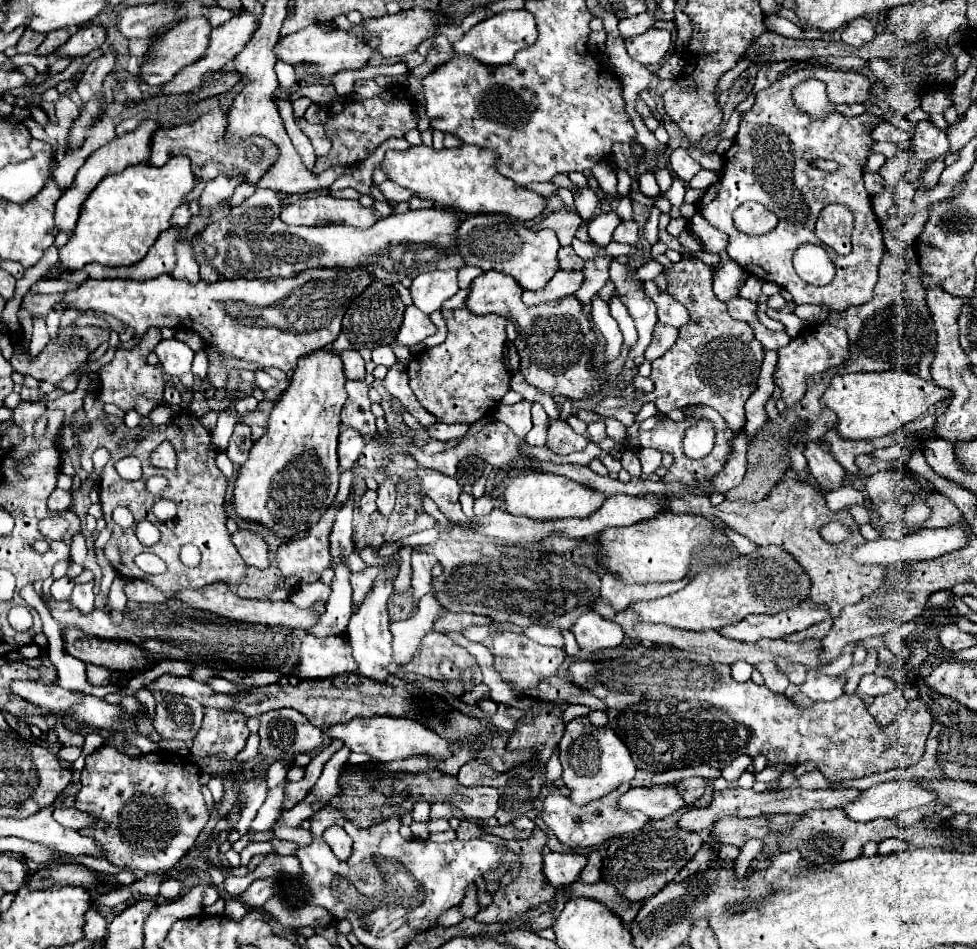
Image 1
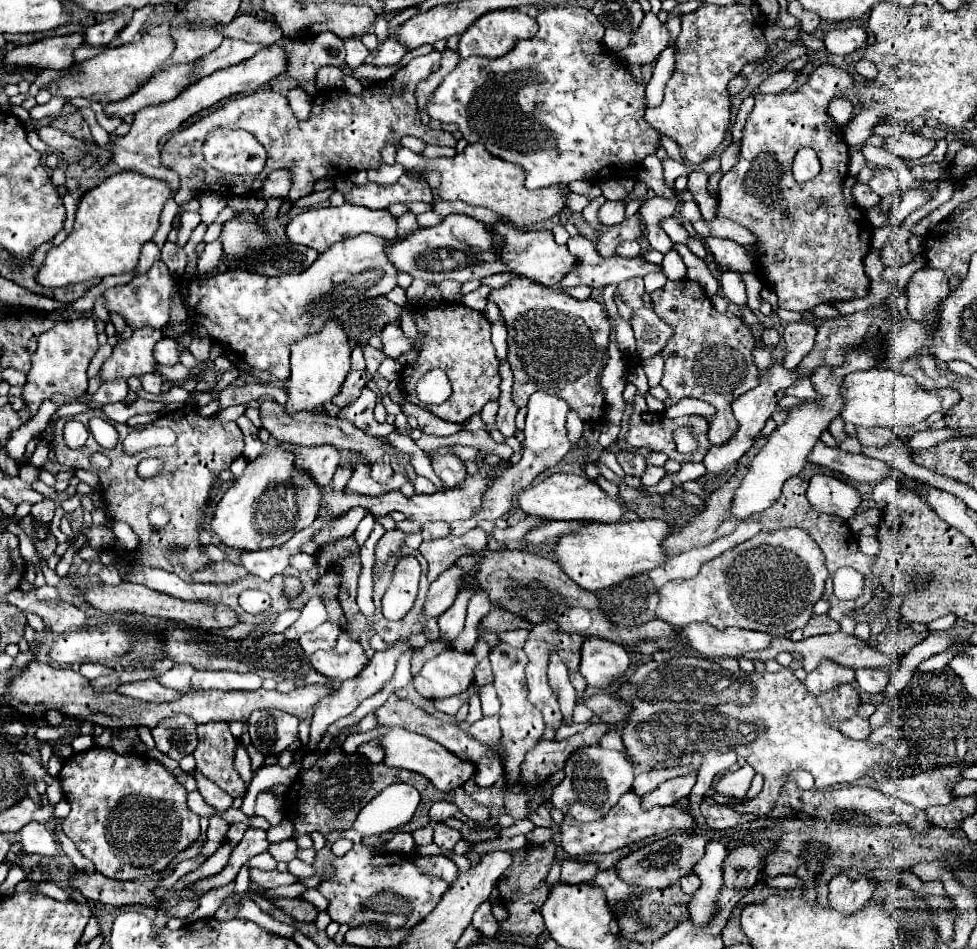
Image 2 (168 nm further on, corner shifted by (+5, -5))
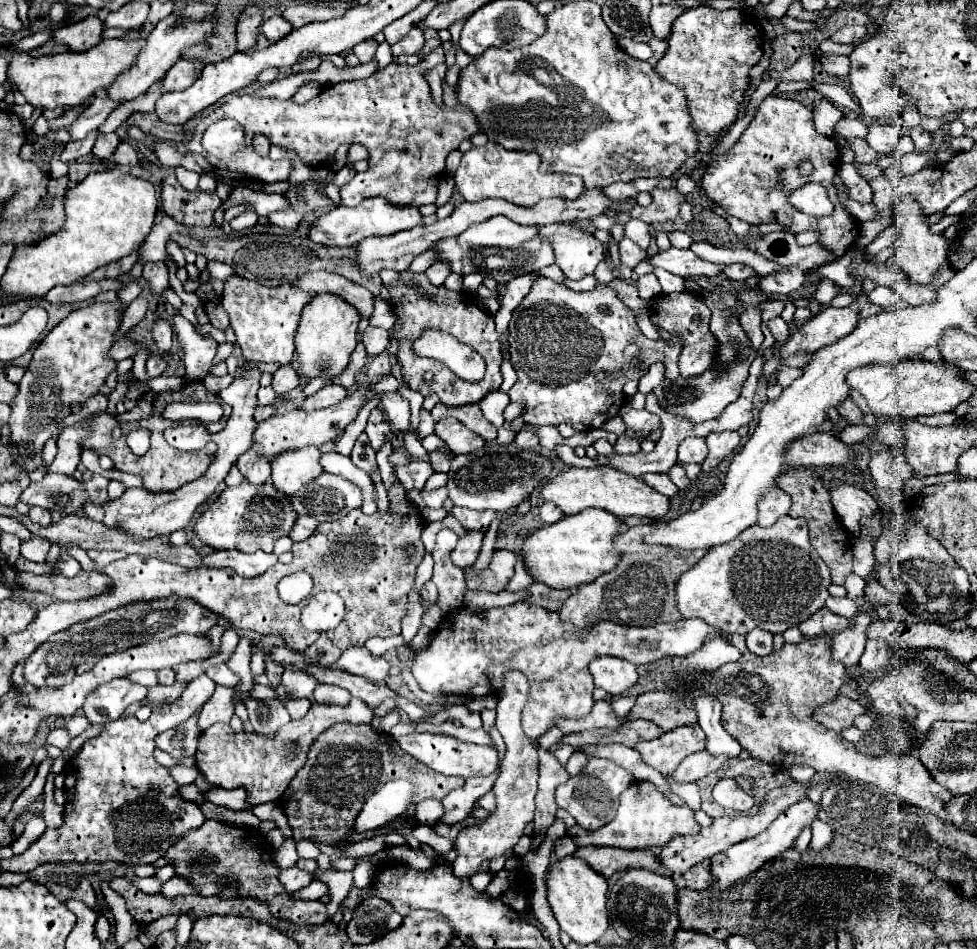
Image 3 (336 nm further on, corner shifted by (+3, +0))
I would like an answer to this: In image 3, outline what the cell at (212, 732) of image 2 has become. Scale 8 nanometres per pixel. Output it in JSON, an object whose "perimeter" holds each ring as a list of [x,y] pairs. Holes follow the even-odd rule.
{"perimeter":[[[352,698],[346,708],[326,706],[326,704],[312,704],[308,714],[300,720],[292,720],[286,728],[280,728],[275,734],[259,735],[257,732],[234,732],[228,724],[212,724],[204,730],[198,738],[198,752],[196,752],[196,768],[200,774],[218,788],[236,790],[244,788],[248,804],[256,806],[262,802],[276,802],[290,786],[290,780],[296,776],[298,768],[306,764],[308,750],[312,742],[338,722],[350,724],[366,724],[370,726],[374,718],[374,710],[362,700]]]}

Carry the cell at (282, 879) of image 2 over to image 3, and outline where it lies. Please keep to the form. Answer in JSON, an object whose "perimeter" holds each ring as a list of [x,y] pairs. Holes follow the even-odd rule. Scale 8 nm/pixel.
{"perimeter":[[[286,868],[286,870],[280,872],[278,880],[280,880],[280,884],[284,886],[284,890],[286,890],[288,894],[294,894],[294,892],[306,888],[306,886],[314,880],[314,874],[304,872],[304,870],[300,870],[300,868]]]}

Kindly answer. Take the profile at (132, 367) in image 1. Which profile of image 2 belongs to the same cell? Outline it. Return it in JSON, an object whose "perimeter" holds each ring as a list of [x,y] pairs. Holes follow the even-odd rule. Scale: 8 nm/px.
{"perimeter":[[[152,327],[136,329],[130,339],[114,347],[112,357],[102,365],[100,369],[102,381],[142,377],[148,371],[154,371],[156,361],[152,357],[152,349],[162,337],[164,333],[160,329]]]}

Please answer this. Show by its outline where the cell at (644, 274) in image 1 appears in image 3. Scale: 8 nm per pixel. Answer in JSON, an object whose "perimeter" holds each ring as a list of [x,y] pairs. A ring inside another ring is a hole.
{"perimeter":[[[654,268],[654,274],[658,276],[660,280],[660,286],[662,286],[662,292],[664,294],[674,294],[674,292],[684,292],[684,278],[680,276],[674,276],[662,268]]]}

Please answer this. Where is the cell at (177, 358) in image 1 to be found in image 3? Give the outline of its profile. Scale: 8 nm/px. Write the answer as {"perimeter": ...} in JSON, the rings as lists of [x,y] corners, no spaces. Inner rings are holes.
{"perimeter":[[[156,320],[152,328],[152,340],[162,350],[168,352],[172,346],[172,322],[170,320]]]}

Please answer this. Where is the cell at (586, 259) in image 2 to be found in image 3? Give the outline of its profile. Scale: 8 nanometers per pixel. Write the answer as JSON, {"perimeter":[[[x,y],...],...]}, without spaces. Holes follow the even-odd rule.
{"perimeter":[[[678,248],[662,250],[656,256],[648,258],[648,262],[652,266],[660,266],[660,268],[668,270],[670,274],[678,274],[682,278],[698,278],[698,276],[714,278],[724,272],[724,266],[706,262],[706,260],[698,258],[692,250],[678,250]]]}

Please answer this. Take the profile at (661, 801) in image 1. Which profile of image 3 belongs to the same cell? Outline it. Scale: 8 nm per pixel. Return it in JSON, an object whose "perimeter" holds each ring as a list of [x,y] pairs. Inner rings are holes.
{"perimeter":[[[706,750],[692,752],[690,756],[686,756],[680,762],[680,766],[676,768],[676,772],[672,776],[678,782],[696,782],[702,776],[722,768],[726,760],[728,760],[728,756],[710,756],[710,752],[706,752]]]}

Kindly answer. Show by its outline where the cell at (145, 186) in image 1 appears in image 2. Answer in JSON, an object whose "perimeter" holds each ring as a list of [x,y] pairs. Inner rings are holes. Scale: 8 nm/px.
{"perimeter":[[[134,171],[116,173],[86,191],[78,203],[72,233],[64,239],[64,243],[48,251],[36,277],[38,283],[54,289],[96,277],[102,279],[134,271],[140,247],[154,237],[160,225],[160,213],[164,203],[170,199],[170,191],[172,189],[168,189],[166,181],[144,177]]]}

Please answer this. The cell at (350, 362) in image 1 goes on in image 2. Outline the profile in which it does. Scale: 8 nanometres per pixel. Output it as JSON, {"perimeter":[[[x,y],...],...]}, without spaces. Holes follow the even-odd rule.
{"perimeter":[[[350,371],[348,377],[346,377],[346,381],[344,381],[344,385],[342,385],[340,397],[334,397],[332,403],[338,405],[338,407],[348,405],[350,401],[354,401],[360,395],[360,391],[362,391],[364,385],[366,385],[366,373],[364,371]]]}

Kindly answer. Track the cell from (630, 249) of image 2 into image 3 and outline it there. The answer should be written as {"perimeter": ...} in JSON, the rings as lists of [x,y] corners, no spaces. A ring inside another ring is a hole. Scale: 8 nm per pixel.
{"perimeter":[[[622,238],[622,242],[620,242],[620,260],[622,260],[624,266],[634,268],[634,266],[638,266],[642,260],[646,260],[646,256],[648,256],[646,250],[642,250],[640,246],[636,246],[632,240]]]}

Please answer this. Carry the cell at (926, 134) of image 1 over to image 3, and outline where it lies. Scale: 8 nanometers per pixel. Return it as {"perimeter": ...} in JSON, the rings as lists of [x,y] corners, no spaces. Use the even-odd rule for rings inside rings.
{"perimeter":[[[872,124],[868,126],[866,142],[878,154],[894,154],[898,148],[898,134],[894,124]]]}

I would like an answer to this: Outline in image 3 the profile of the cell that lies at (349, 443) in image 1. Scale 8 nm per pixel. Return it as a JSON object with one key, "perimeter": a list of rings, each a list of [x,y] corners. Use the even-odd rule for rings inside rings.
{"perimeter":[[[308,446],[276,456],[270,476],[274,488],[278,488],[284,496],[296,494],[296,490],[300,490],[322,472],[322,466],[318,464],[320,454],[322,452],[316,446]]]}

